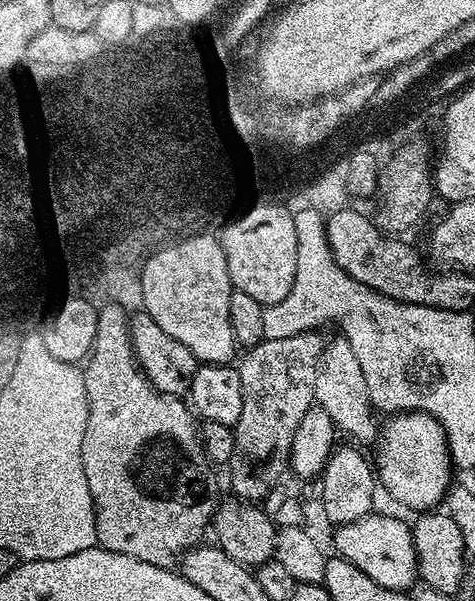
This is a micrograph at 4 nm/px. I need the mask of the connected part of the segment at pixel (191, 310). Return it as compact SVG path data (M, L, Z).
M215 234L192 235L181 243L152 253L145 258L140 269L143 310L154 317L174 341L182 341L201 364L231 364L232 354L238 351L230 329L228 308L234 288L219 238Z

